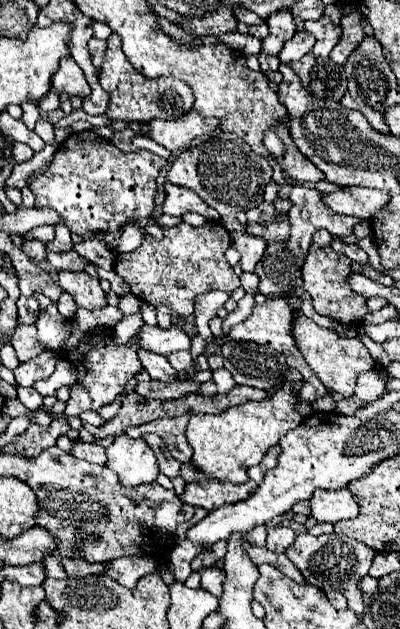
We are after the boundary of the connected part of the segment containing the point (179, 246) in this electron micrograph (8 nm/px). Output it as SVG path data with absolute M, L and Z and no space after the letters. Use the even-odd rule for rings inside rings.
M182 222L174 228L164 228L164 236L160 240L144 236L140 248L116 260L114 270L128 282L132 294L142 302L152 306L164 304L170 308L174 318L188 318L186 322L174 320L174 324L186 334L194 334L194 298L210 290L234 292L240 286L240 278L232 272L232 266L224 256L230 244L230 232L220 222L206 222L198 228Z

